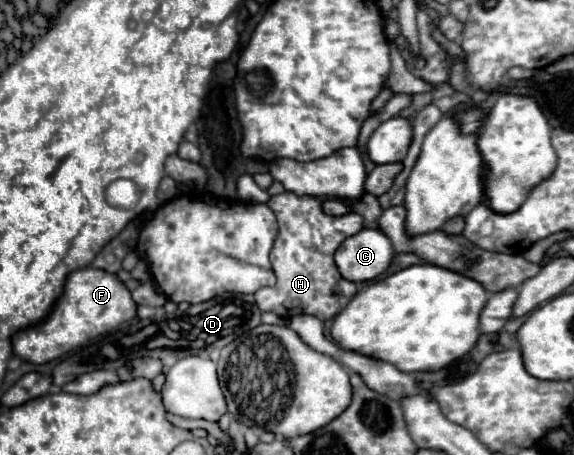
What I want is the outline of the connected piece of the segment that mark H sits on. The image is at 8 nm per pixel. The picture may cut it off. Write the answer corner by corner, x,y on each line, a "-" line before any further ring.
290,191
274,195
268,207
274,211
280,225
270,253
272,269
278,281
274,287
262,287
254,293
256,305
262,311
272,311
284,319
302,313
314,315
320,321
332,319
334,313
338,313
340,309
340,299
334,293
334,285
340,281
334,253
344,239
362,229
362,217
356,213
326,217
326,213
322,213
322,203
316,197
294,197
294,193

